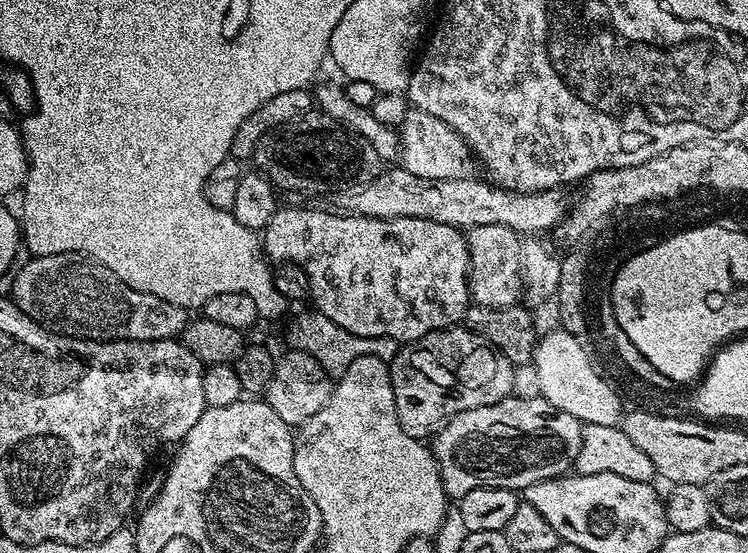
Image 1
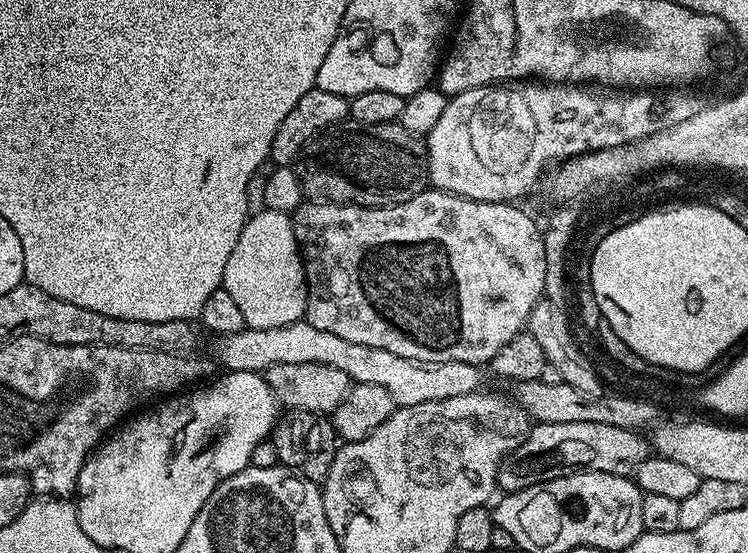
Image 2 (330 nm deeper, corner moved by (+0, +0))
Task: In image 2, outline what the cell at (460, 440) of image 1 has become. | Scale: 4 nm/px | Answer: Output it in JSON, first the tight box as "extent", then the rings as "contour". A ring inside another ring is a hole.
{"extent":[496,422,650,494],"contour":[[[554,422],[553,424],[533,423],[526,437],[517,448],[508,453],[496,474],[496,483],[501,493],[507,494],[526,490],[547,480],[556,480],[572,472],[605,472],[631,477],[642,461],[650,455],[650,444],[639,431],[618,426],[606,426],[602,422]]]}

